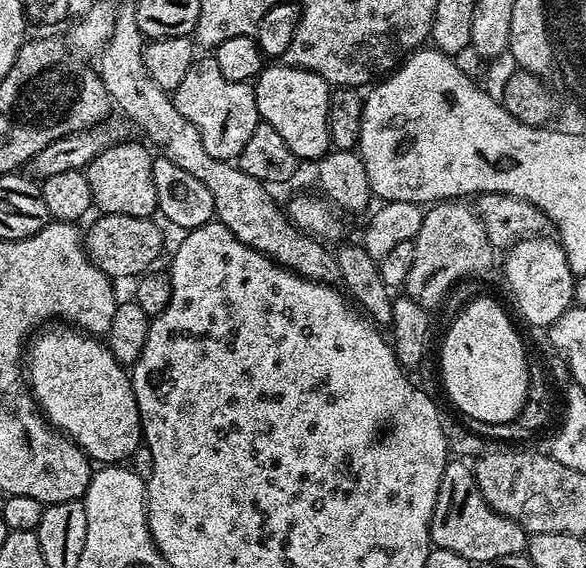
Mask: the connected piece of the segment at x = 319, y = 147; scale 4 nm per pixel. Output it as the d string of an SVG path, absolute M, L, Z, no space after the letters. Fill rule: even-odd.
M266 66L257 76L253 92L257 98L258 116L287 141L298 160L318 160L330 150L327 109L331 87L325 80L302 67Z

